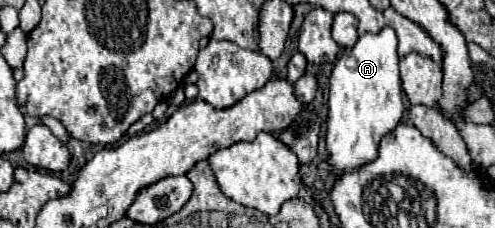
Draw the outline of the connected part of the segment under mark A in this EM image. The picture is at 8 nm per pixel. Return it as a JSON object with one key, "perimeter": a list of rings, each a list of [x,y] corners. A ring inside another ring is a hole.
{"perimeter":[[[392,27],[380,33],[364,33],[334,65],[328,97],[328,161],[336,173],[356,169],[376,159],[382,135],[396,129],[402,119],[402,83],[398,67],[398,39]]]}

